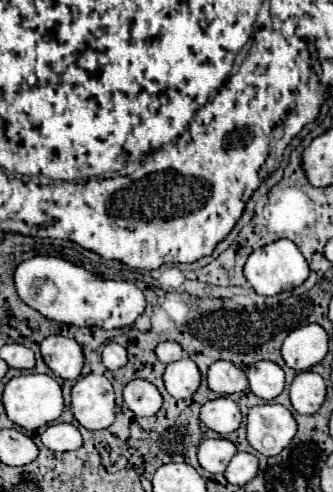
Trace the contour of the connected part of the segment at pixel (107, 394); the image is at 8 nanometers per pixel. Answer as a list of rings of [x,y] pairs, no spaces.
[[[104,375],[78,377],[70,395],[72,413],[84,429],[98,431],[114,423],[114,389]]]

